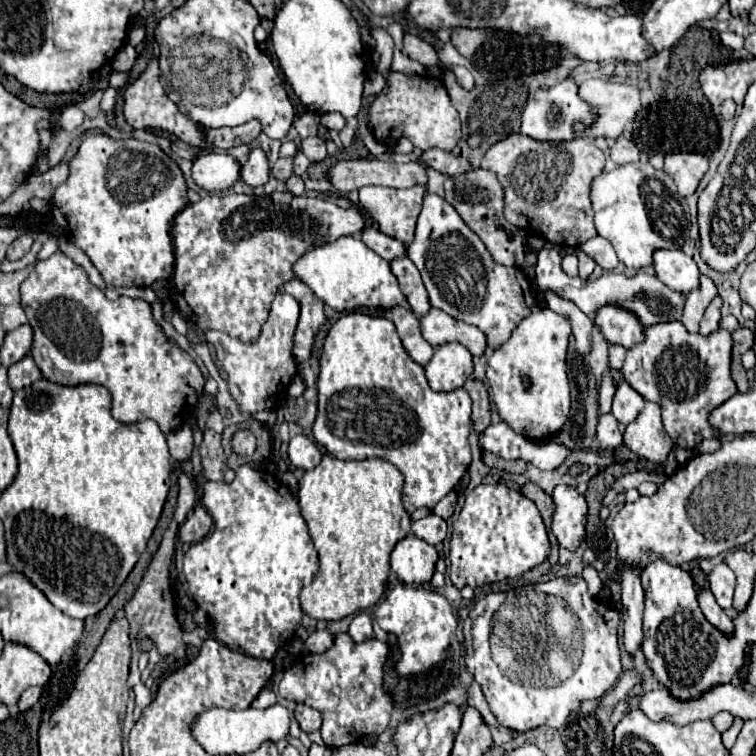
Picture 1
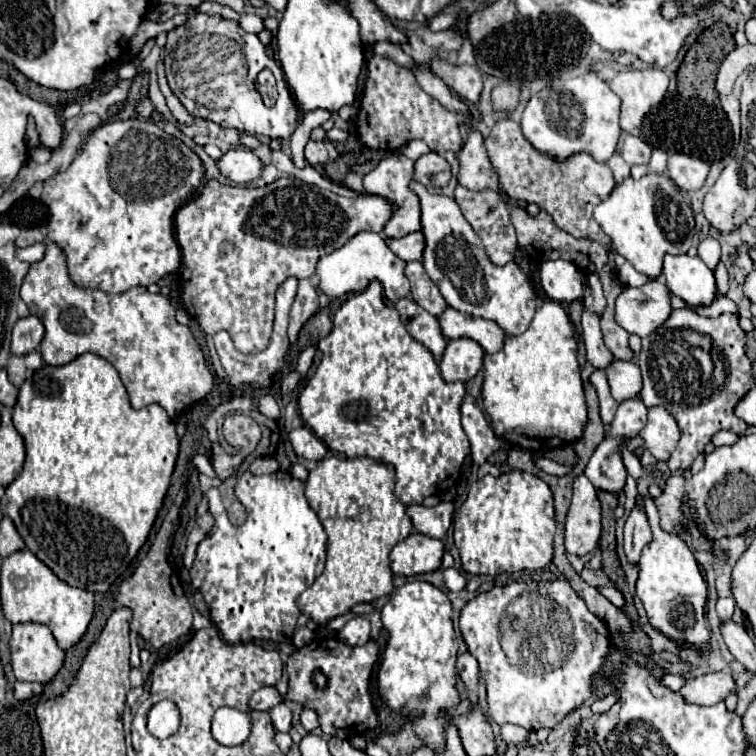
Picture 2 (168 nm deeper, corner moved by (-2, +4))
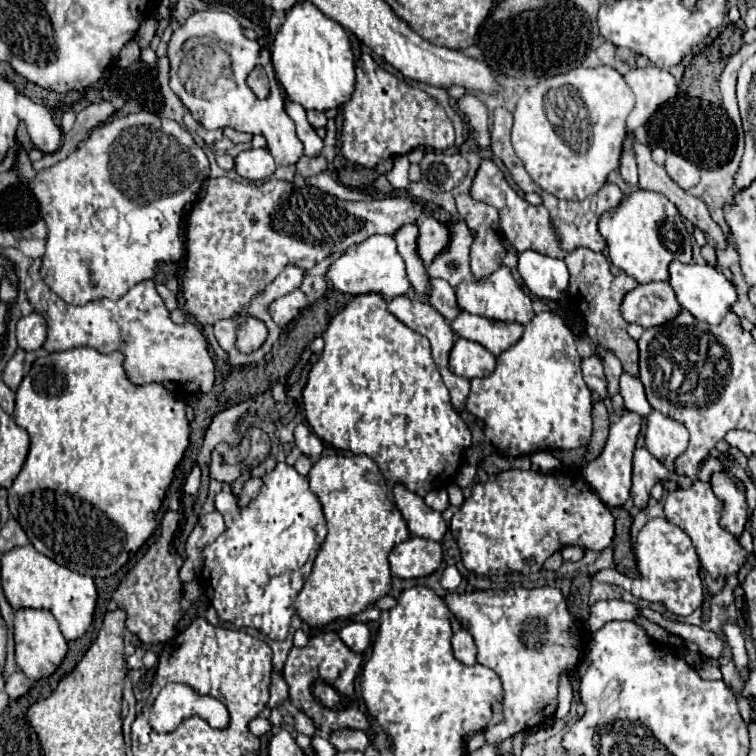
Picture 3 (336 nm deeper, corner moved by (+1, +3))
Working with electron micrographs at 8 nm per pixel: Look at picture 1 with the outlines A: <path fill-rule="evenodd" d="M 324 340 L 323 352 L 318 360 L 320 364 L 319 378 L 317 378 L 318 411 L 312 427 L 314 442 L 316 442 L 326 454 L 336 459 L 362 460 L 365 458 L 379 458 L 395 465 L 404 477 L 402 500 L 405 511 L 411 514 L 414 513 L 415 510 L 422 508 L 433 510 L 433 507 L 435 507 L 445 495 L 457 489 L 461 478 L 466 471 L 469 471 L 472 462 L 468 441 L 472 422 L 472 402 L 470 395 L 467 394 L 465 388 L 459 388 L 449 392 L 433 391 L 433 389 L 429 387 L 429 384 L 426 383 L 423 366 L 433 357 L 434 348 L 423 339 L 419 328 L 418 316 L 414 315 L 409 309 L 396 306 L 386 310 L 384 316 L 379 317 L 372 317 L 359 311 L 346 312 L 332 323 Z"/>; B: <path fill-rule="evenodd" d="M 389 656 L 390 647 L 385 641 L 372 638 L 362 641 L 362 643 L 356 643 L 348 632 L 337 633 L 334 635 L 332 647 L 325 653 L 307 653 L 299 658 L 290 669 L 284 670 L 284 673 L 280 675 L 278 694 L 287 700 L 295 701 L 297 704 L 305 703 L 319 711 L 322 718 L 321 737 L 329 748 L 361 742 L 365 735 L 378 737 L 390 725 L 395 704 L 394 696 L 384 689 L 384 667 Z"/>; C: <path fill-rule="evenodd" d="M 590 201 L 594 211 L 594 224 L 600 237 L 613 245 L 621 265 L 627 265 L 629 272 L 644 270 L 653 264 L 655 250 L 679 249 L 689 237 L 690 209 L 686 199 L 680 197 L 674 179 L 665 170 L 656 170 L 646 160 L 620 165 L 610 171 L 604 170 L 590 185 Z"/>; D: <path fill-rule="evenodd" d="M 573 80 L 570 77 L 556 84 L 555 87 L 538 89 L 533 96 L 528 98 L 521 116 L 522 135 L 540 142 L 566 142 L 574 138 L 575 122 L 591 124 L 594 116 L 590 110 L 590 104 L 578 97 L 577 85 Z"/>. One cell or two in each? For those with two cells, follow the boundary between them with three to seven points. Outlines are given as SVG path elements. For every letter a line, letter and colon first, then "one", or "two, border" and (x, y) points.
A: two, border (383, 316), (394, 326), (404, 350), (422, 366)
B: one
C: one
D: one

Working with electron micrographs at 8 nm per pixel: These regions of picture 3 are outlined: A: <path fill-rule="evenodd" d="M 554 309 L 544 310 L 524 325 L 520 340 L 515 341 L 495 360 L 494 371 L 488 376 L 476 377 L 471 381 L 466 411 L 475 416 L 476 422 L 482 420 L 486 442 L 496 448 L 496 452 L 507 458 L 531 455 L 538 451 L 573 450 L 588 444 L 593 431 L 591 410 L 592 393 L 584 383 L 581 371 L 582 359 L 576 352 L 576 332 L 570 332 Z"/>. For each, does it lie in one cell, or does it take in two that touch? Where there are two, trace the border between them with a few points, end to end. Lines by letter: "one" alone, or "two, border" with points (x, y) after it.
A: one

